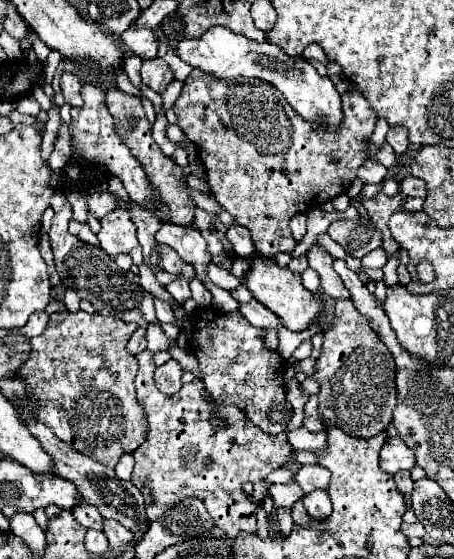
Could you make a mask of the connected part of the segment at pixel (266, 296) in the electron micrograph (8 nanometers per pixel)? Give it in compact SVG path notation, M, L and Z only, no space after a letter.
M256 256L250 270L244 274L244 286L254 294L258 302L278 314L288 330L306 330L308 324L316 322L318 314L322 312L322 302L316 298L316 294L302 286L300 276L292 274L288 268L280 268L274 260Z

